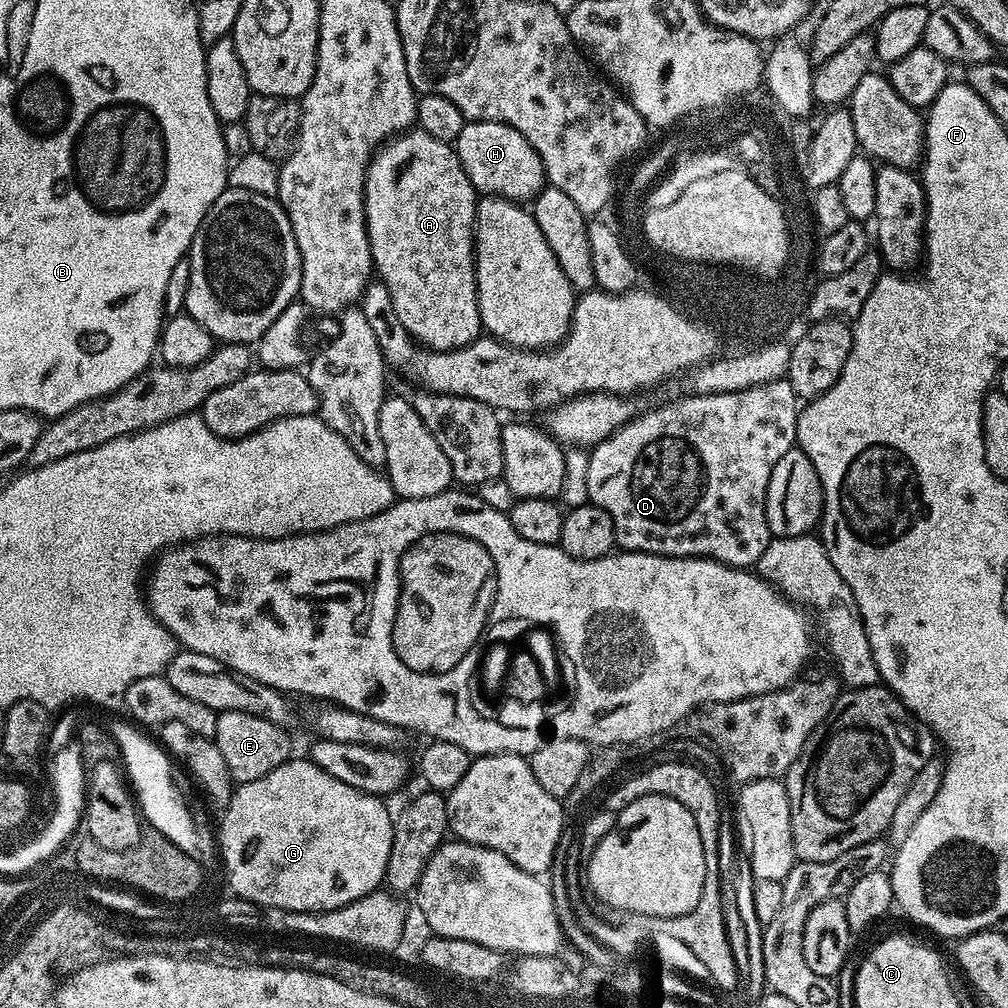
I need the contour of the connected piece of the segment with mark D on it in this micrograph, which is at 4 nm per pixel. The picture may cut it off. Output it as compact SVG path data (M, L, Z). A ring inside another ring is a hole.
M787 378L771 380L768 384L754 386L741 392L705 396L684 394L681 400L672 400L653 412L641 411L636 419L624 424L614 435L607 436L591 449L589 474L586 479L589 501L606 510L606 514L610 514L610 522L614 522L617 545L625 552L649 552L655 556L704 556L707 560L717 560L732 568L751 569L758 562L758 558L762 558L768 543L774 539L764 513L766 490L770 486L770 474L778 458L782 458L782 454L786 454L786 450L796 444L796 419L799 413L798 398Z

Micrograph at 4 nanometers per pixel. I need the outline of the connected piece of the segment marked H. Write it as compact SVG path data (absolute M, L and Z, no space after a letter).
M469 120L454 141L462 170L481 197L501 196L504 200L531 202L545 187L544 167L530 142L508 124L493 120Z

